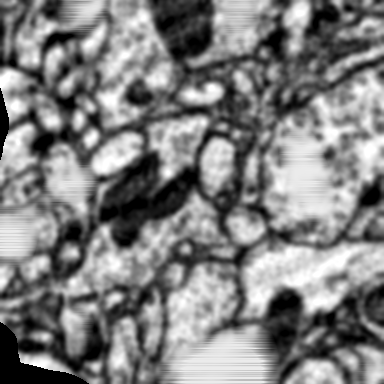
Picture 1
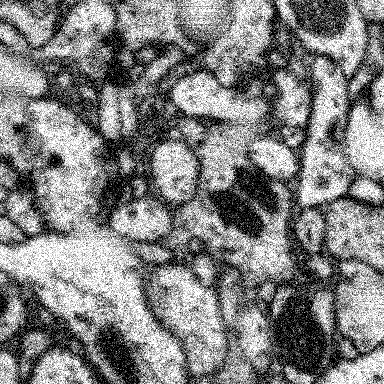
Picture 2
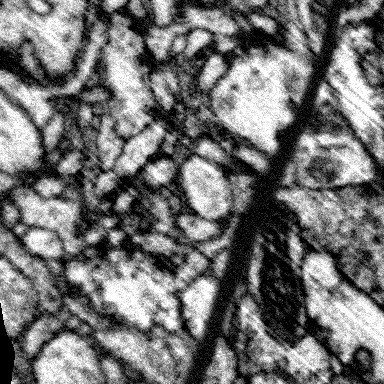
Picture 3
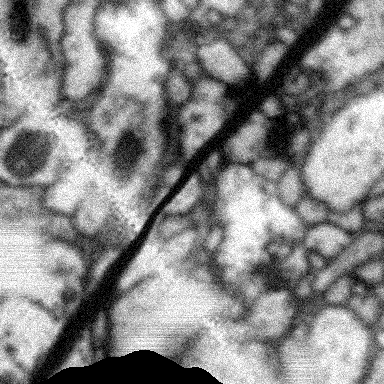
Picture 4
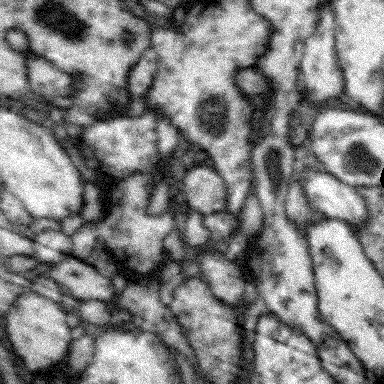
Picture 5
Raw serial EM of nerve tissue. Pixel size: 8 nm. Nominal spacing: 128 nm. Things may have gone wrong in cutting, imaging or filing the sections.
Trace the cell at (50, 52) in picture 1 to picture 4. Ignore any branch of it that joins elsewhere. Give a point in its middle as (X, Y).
(43, 140)

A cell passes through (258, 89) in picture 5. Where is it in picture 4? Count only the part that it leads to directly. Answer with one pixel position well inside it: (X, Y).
(179, 90)

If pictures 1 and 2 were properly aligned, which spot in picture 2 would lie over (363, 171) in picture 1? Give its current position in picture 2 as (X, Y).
(20, 171)

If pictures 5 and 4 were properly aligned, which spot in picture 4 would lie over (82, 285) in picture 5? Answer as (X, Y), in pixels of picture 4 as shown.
(295, 286)

